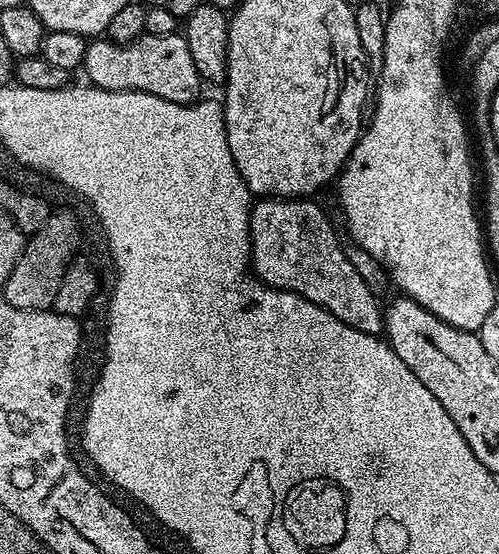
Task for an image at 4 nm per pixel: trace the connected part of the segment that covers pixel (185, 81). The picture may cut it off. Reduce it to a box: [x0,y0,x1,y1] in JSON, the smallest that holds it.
[82,34,202,103]

